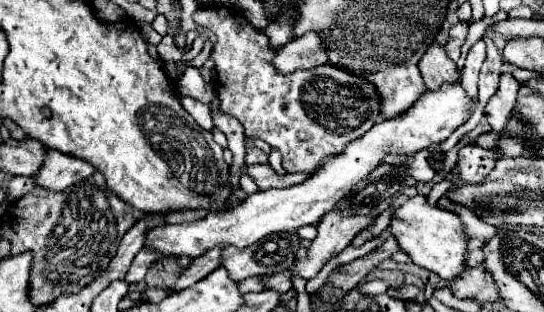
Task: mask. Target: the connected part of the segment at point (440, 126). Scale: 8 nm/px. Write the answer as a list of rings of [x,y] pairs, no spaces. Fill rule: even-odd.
[[[461,83],[443,85],[437,91],[427,91],[401,115],[375,123],[369,133],[365,133],[357,141],[351,141],[337,157],[327,161],[303,183],[287,189],[257,191],[241,205],[233,205],[225,211],[211,211],[205,219],[181,225],[157,225],[145,233],[145,249],[159,251],[161,255],[195,259],[217,245],[247,247],[271,233],[297,231],[303,225],[313,225],[325,213],[329,213],[357,181],[365,179],[379,163],[383,163],[385,155],[415,155],[429,145],[445,141],[459,125],[463,125],[473,115],[477,103],[477,99],[473,101],[467,97],[465,89],[461,89]]]

